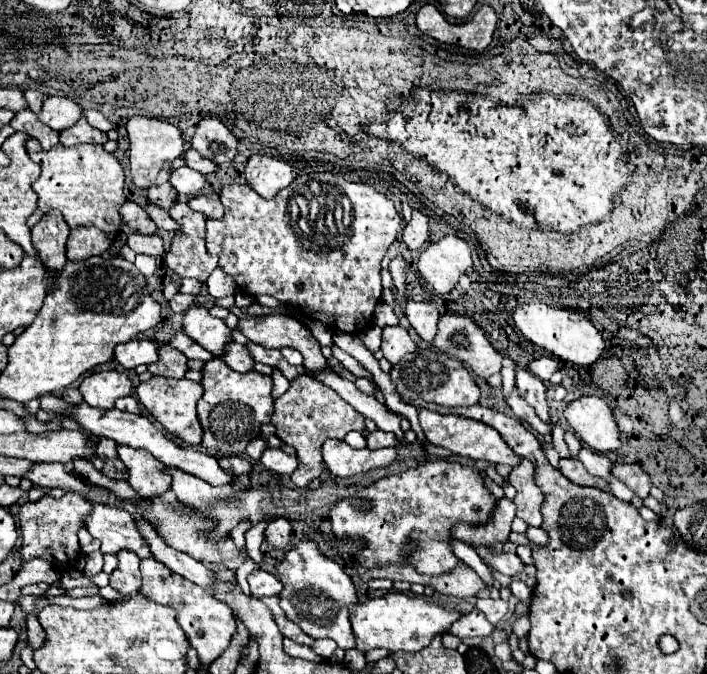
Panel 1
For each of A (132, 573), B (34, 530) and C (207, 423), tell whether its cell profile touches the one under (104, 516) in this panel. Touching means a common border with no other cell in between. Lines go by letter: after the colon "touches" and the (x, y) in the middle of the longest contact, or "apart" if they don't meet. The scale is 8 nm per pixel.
A: touches (131, 551)
B: touches (89, 514)
C: apart

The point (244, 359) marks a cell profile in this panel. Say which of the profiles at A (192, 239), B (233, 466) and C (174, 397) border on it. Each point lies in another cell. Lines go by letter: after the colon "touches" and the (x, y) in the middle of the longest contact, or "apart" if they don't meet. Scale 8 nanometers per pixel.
A: apart
B: apart
C: apart

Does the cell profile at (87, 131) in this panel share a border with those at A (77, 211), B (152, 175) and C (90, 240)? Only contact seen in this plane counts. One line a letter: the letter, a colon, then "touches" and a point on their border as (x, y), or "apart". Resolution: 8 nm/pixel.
A: touches (79, 143)
B: apart
C: apart

